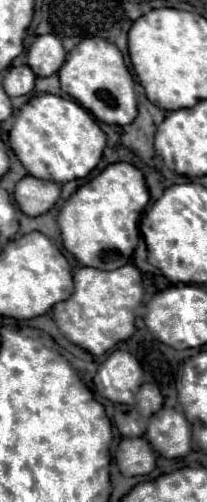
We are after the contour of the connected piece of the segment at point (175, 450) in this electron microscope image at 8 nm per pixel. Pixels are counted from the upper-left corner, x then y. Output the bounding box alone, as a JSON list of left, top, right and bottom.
[145,408,191,458]

